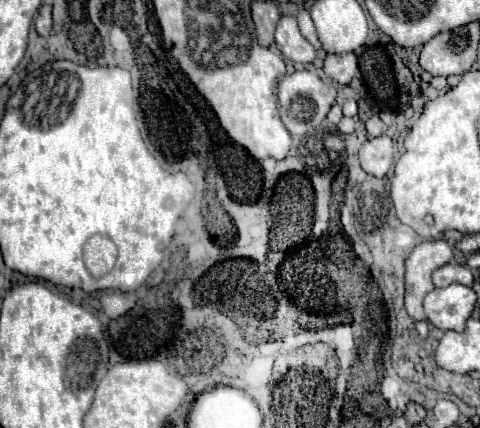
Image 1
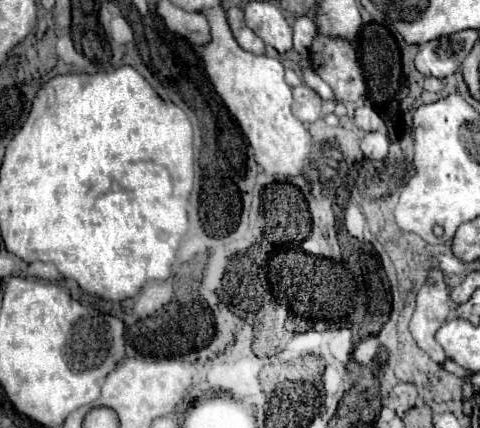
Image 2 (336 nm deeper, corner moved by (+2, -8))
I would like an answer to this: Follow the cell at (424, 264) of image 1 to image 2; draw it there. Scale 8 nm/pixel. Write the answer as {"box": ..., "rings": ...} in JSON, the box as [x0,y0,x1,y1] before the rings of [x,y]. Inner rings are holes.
{"box":[409,268,449,364],"rings":[[[429,268],[427,284],[417,292],[417,306],[409,324],[409,330],[421,350],[425,350],[435,362],[443,364],[445,352],[435,340],[435,332],[447,320],[449,314],[449,288],[439,268]]]}

